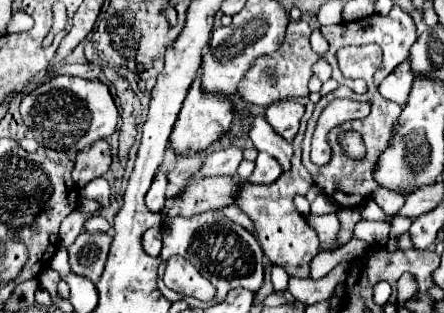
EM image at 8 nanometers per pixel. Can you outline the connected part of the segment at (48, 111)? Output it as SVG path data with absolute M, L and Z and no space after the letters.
M57 75L33 89L29 95L23 97L19 111L23 123L41 147L67 153L77 153L91 143L113 135L119 117L115 101L105 83L101 83L99 79L87 81L71 75Z

